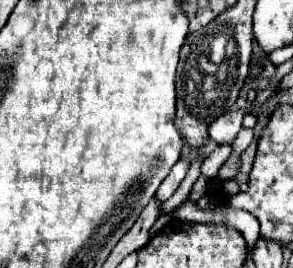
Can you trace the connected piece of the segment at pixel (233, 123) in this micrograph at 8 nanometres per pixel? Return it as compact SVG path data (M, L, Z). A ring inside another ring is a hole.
M243 111L223 113L221 117L217 117L217 121L209 125L209 137L219 145L225 145L225 143L231 145L241 129L241 117L243 117Z

